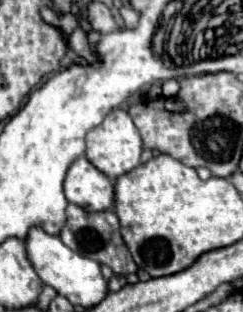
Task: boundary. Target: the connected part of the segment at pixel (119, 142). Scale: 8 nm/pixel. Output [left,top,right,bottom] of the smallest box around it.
[85,108,143,180]

